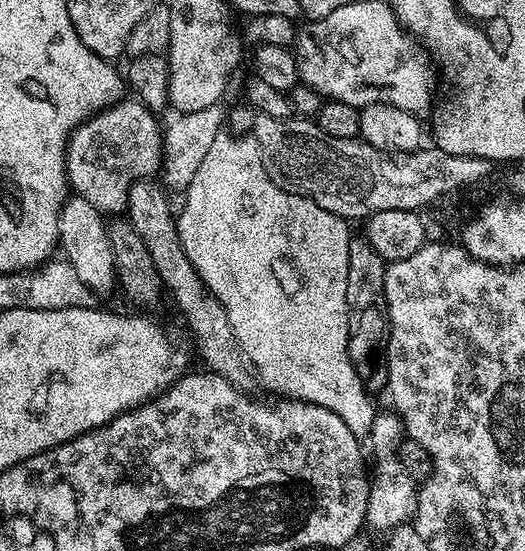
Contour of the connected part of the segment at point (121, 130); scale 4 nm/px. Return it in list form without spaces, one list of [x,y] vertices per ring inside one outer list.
[[[123,99],[82,122],[66,145],[69,188],[103,215],[125,214],[131,185],[153,178],[163,168],[164,129],[154,117],[143,101]]]

